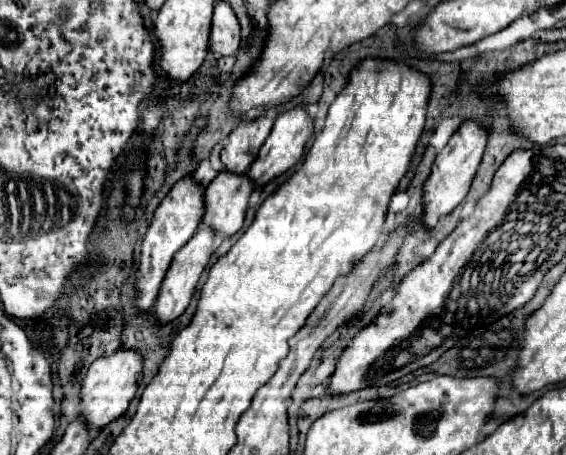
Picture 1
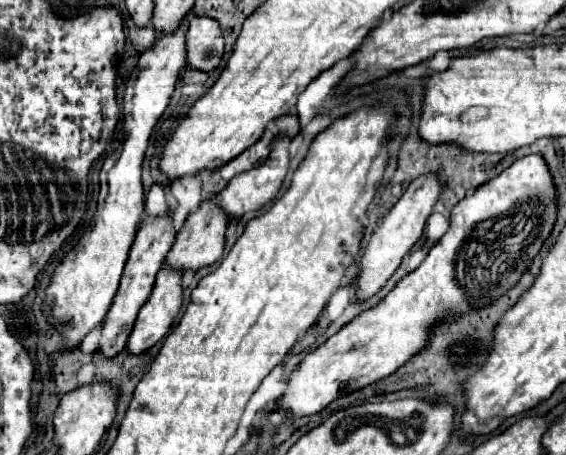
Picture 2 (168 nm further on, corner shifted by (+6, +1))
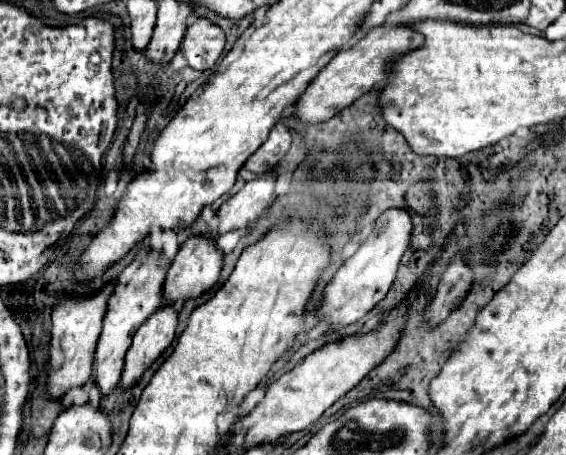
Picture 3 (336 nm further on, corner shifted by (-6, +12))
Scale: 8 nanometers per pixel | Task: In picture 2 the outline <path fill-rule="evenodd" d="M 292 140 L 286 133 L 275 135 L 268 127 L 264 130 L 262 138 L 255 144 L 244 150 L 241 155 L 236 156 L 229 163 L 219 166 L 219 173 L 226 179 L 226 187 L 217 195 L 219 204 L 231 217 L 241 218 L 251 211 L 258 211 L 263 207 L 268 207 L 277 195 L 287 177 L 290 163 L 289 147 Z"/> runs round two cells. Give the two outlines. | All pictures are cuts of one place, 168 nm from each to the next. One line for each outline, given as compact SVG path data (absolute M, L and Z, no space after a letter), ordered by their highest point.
M269 127L265 129L262 138L258 139L251 147L248 147L248 150L244 150L241 155L236 156L231 162L219 166L221 177L224 177L225 181L228 182L235 175L264 163L268 158L269 146L273 137L275 137L274 132Z
M286 133L275 135L270 142L269 155L264 163L229 179L225 185L226 187L220 191L217 198L219 198L219 204L228 213L230 218L241 218L246 213L258 211L272 203L280 190L282 182L287 177L290 163L290 151L288 150L291 147L290 143L292 143L292 140Z

